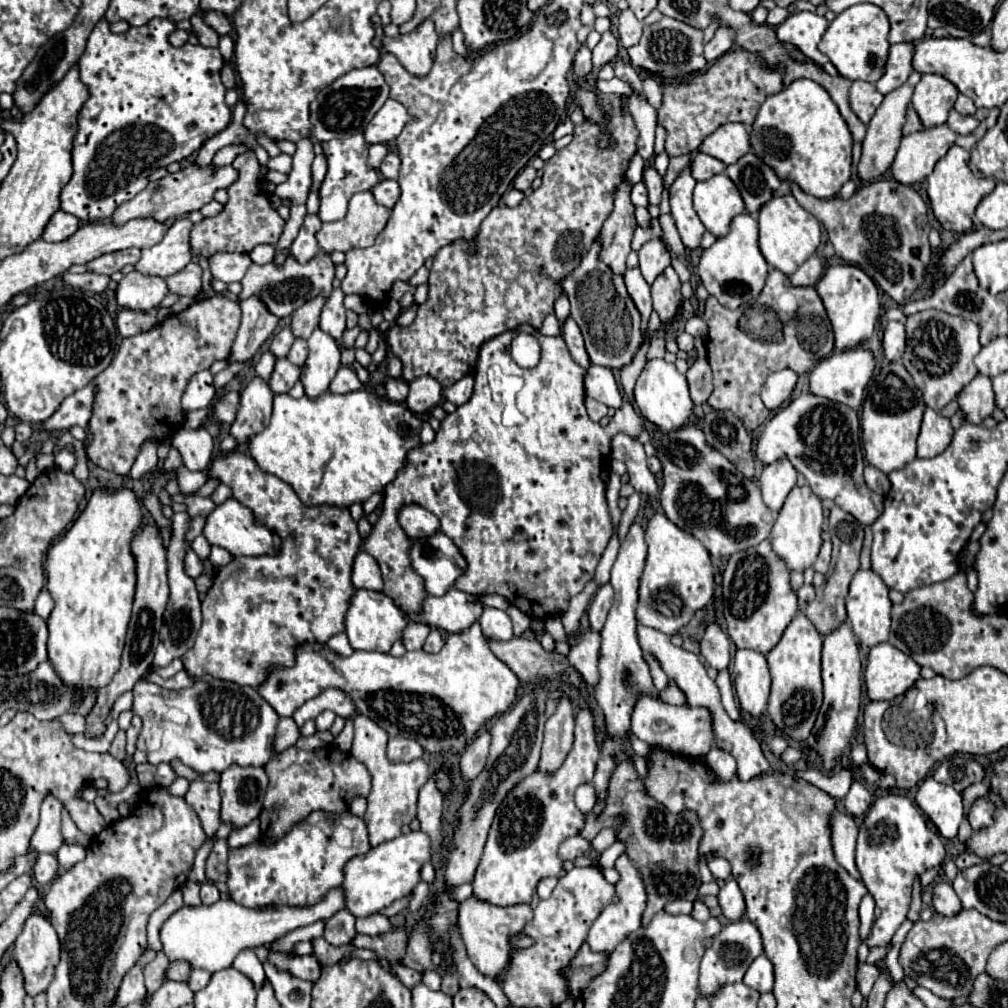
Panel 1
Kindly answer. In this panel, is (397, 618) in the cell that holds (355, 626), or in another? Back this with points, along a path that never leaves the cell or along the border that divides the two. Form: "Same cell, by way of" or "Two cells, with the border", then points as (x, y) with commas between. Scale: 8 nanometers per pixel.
Same cell, by way of (375, 625)

